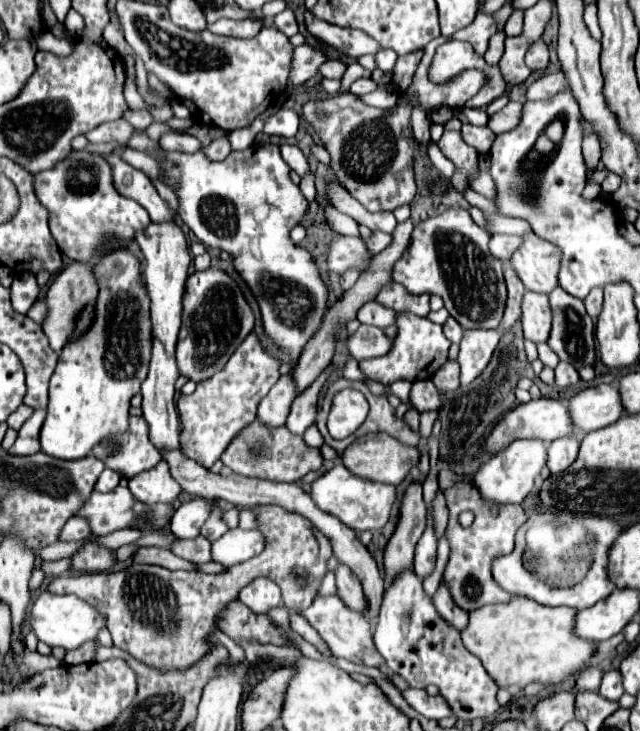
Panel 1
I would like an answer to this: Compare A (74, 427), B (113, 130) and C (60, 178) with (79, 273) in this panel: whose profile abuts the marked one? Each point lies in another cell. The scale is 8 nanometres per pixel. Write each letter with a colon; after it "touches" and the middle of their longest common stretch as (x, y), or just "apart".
A: touches (96, 282)
B: apart
C: touches (81, 262)

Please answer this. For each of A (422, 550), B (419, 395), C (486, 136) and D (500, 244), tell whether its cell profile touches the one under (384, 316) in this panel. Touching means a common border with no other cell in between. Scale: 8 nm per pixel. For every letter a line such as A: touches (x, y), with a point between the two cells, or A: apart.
A: apart
B: apart
C: apart
D: apart

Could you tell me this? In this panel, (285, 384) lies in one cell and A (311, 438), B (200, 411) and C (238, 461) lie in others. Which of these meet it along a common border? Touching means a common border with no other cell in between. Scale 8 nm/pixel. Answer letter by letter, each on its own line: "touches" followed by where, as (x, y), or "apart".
A: apart
B: touches (265, 396)
C: touches (268, 425)

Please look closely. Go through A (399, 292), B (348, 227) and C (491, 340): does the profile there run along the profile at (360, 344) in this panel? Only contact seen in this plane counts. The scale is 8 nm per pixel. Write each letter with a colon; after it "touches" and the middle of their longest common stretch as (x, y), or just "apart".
A: apart
B: apart
C: apart

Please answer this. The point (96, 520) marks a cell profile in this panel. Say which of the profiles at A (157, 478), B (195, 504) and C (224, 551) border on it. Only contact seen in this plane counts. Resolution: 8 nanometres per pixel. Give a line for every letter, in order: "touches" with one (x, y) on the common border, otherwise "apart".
A: touches (147, 503)
B: touches (171, 517)
C: apart

